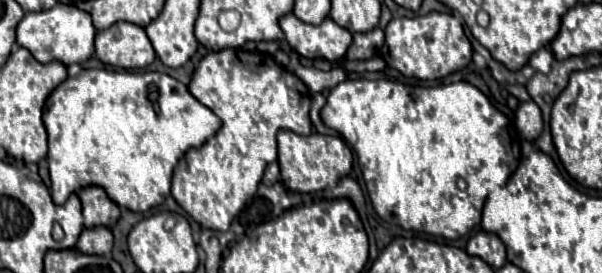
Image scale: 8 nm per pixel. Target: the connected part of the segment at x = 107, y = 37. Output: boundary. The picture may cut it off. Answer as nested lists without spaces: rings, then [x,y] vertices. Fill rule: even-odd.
[[[116,22],[96,34],[96,56],[114,68],[134,70],[152,64],[156,52],[142,26]]]

